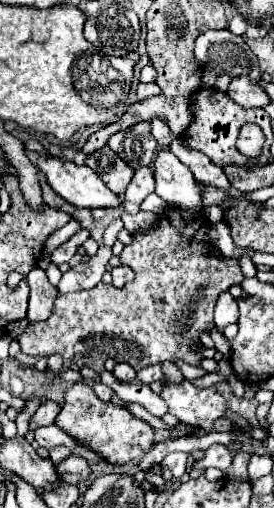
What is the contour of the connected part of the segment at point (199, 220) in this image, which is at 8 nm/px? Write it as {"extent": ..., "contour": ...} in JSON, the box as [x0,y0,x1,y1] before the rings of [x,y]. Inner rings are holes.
{"extent":[20,208,244,372],"contour":[[[172,208],[160,216],[160,222],[150,232],[134,234],[130,246],[122,250],[122,262],[134,270],[134,280],[124,288],[116,288],[112,284],[98,284],[90,290],[60,294],[54,300],[54,314],[44,322],[30,322],[24,334],[20,336],[20,346],[24,354],[30,356],[52,356],[60,354],[64,362],[70,362],[74,354],[82,354],[86,358],[98,354],[98,358],[112,358],[114,362],[126,362],[136,372],[144,366],[160,364],[164,360],[182,358],[200,364],[200,356],[190,352],[190,342],[198,342],[198,334],[202,330],[210,330],[214,304],[220,292],[228,290],[232,284],[240,282],[244,276],[240,272],[238,260],[226,258],[224,262],[210,256],[212,244],[208,238],[208,222],[202,214],[186,214],[184,210]]]}

